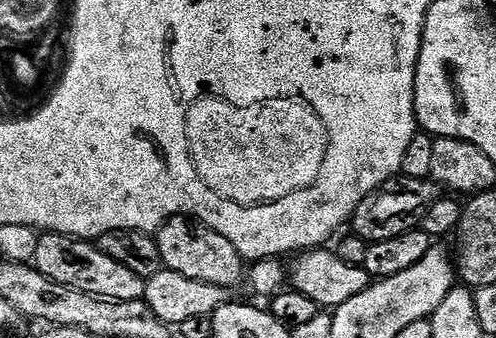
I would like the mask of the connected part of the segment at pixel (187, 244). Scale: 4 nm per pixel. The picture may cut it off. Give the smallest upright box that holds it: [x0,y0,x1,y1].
[156,216,248,290]

